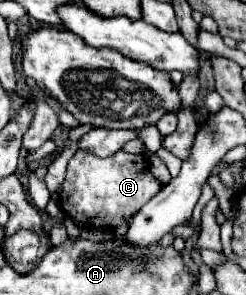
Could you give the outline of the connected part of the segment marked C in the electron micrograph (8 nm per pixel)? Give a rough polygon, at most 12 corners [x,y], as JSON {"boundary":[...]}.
{"boundary":[[78,149],[59,202],[111,230],[161,190],[143,154]]}

